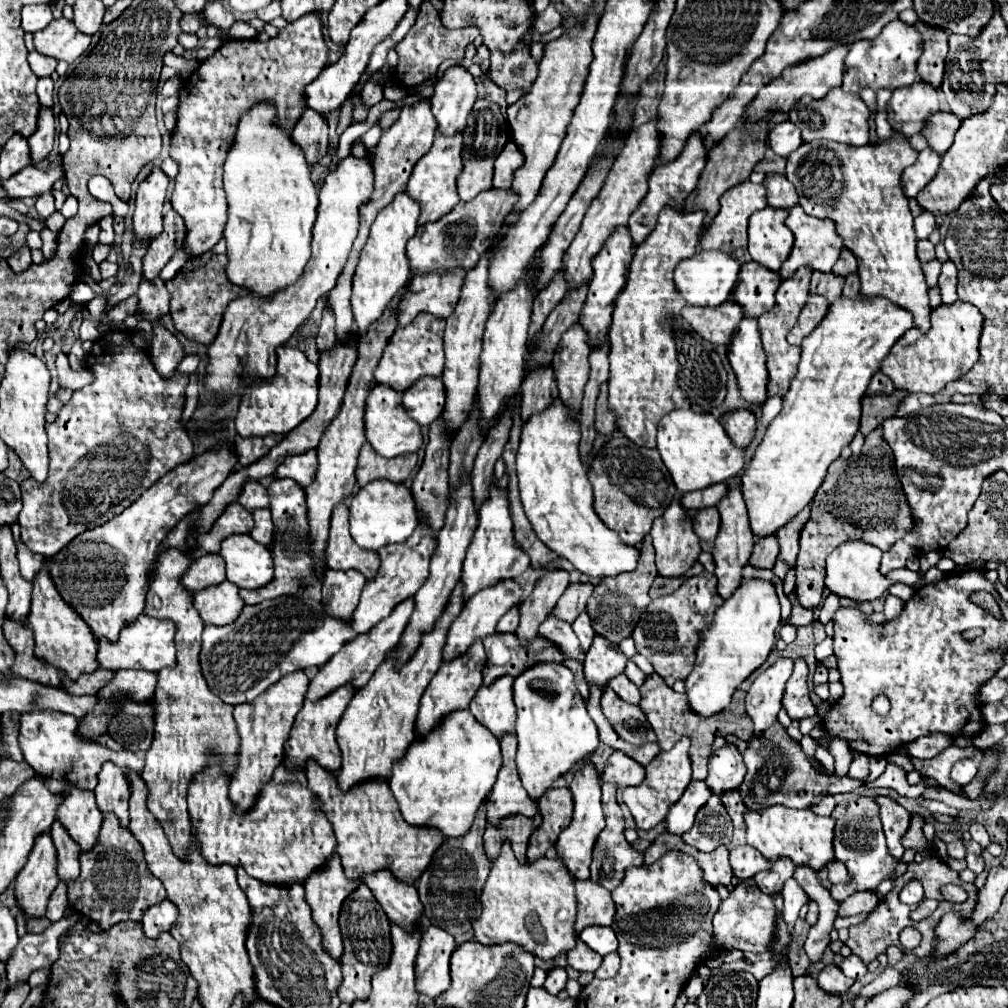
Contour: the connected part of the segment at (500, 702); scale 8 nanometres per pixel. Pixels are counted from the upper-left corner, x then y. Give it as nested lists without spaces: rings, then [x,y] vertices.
[[[498,677],[492,685],[480,685],[470,701],[470,713],[488,727],[496,737],[514,733],[514,701],[512,701],[514,677]]]

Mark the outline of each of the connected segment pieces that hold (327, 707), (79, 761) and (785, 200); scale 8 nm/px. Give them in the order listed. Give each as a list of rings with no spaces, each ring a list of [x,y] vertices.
[[[350,683],[338,687],[336,691],[332,691],[330,695],[326,697],[320,697],[318,701],[304,701],[302,709],[298,711],[296,715],[296,721],[292,725],[292,731],[290,731],[290,737],[284,745],[284,755],[288,761],[292,761],[290,757],[296,757],[298,759],[298,767],[304,767],[306,759],[316,759],[324,769],[330,769],[330,771],[338,771],[340,769],[340,749],[338,749],[338,743],[336,743],[336,723],[342,715],[342,711],[346,709],[346,705],[350,703],[350,697],[354,695],[354,687]]]
[[[32,709],[20,717],[20,749],[24,755],[24,761],[34,767],[38,775],[50,777],[48,785],[50,791],[58,793],[66,787],[66,781],[70,781],[72,787],[78,789],[94,789],[96,787],[96,775],[104,761],[112,761],[124,771],[136,771],[140,773],[144,769],[144,761],[138,759],[130,751],[110,751],[98,743],[86,743],[76,735],[78,719],[74,715],[58,713],[58,711],[44,711],[44,709]]]
[[[768,173],[764,179],[764,187],[766,187],[766,199],[768,205],[774,209],[790,209],[794,205],[798,205],[798,195],[794,185],[790,185],[790,181],[780,175],[780,173]]]

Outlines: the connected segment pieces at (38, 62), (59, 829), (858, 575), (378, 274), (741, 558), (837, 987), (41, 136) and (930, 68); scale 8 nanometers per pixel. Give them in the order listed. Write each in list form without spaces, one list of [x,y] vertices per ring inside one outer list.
[[[30,51],[28,53],[28,63],[32,67],[32,71],[38,75],[38,77],[50,77],[54,71],[56,71],[56,59],[54,57],[48,57],[48,55],[42,55],[38,51]]]
[[[56,819],[52,829],[50,829],[52,841],[56,845],[58,851],[58,875],[64,881],[70,881],[74,877],[78,877],[80,873],[80,863],[78,863],[78,855],[80,855],[80,845],[68,835],[68,831],[64,829],[64,825]]]
[[[844,541],[838,545],[826,559],[826,587],[840,595],[840,597],[850,597],[856,601],[874,601],[878,599],[890,585],[897,581],[884,577],[878,567],[880,567],[880,555],[882,551],[866,541]]]
[[[402,191],[396,193],[394,201],[386,205],[374,219],[368,241],[360,253],[360,261],[352,283],[350,303],[352,303],[354,321],[360,331],[366,331],[370,323],[374,323],[384,313],[384,309],[396,297],[396,293],[408,283],[410,269],[406,261],[406,241],[416,233],[418,217],[420,217],[420,203],[414,201],[406,191]]]
[[[730,479],[728,481],[728,495],[716,505],[718,511],[720,511],[720,517],[722,517],[722,525],[720,525],[720,533],[714,541],[716,549],[714,549],[714,561],[716,561],[716,571],[714,575],[718,577],[718,593],[726,599],[730,597],[730,593],[734,593],[734,589],[740,585],[742,581],[742,567],[748,563],[750,559],[750,553],[752,553],[752,545],[754,545],[754,533],[750,529],[750,523],[748,523],[748,515],[746,515],[746,505],[744,505],[744,499],[742,499],[742,493],[740,489],[736,487],[738,481],[736,479]]]
[[[836,965],[824,967],[824,969],[816,975],[816,981],[818,981],[818,985],[820,985],[826,993],[844,993],[844,991],[848,991],[850,985],[854,983],[854,981],[848,979],[848,977],[840,971],[840,967],[836,967]]]
[[[40,107],[38,115],[38,127],[36,131],[28,137],[30,139],[30,157],[32,163],[42,161],[50,155],[52,145],[54,145],[54,133],[56,133],[56,119],[50,107]]]
[[[920,19],[914,23],[914,27],[922,33],[924,39],[924,53],[918,61],[918,75],[922,81],[938,87],[942,83],[944,59],[948,53],[948,31],[924,25]]]

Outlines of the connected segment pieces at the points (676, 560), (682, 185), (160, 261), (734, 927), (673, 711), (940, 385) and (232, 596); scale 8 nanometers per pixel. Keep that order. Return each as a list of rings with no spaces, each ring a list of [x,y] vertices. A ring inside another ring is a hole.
[[[674,499],[670,503],[670,507],[666,509],[666,513],[662,517],[654,519],[650,535],[652,535],[654,549],[656,549],[656,567],[658,567],[658,573],[664,577],[678,577],[678,575],[686,573],[702,551],[700,539],[696,537],[696,533],[692,529],[692,517],[688,517],[688,511],[682,507],[680,499]]]
[[[692,133],[686,139],[684,149],[680,151],[680,155],[676,159],[672,159],[672,161],[668,161],[664,165],[654,167],[654,171],[652,171],[652,175],[648,179],[650,189],[648,189],[646,197],[642,199],[640,207],[630,215],[630,221],[628,221],[628,227],[632,231],[632,239],[634,239],[636,245],[642,239],[646,239],[646,235],[654,229],[656,219],[658,219],[658,213],[660,213],[660,209],[664,205],[672,205],[672,207],[678,207],[678,209],[684,205],[686,197],[694,191],[694,187],[698,183],[698,177],[700,177],[700,173],[704,169],[704,165],[706,165],[706,143],[704,143],[704,137],[702,137],[702,133]]]
[[[170,209],[164,215],[164,231],[148,243],[146,255],[142,259],[146,279],[154,279],[160,275],[164,265],[170,261],[172,253],[184,243],[184,237],[186,237],[184,221],[174,209]]]
[[[754,879],[742,881],[730,895],[720,903],[720,909],[714,915],[714,935],[718,937],[718,945],[726,949],[740,949],[740,951],[754,951],[762,953],[768,949],[768,943],[774,935],[774,917],[776,907],[768,893],[756,887]]]
[[[652,673],[646,677],[644,685],[640,687],[640,707],[646,713],[648,723],[652,725],[658,743],[662,747],[662,751],[668,751],[676,741],[680,741],[684,735],[692,741],[690,745],[690,759],[692,759],[692,777],[694,779],[704,779],[706,771],[708,771],[708,759],[710,759],[710,751],[712,751],[712,741],[716,735],[726,735],[726,733],[754,733],[754,725],[750,721],[750,717],[746,715],[728,715],[728,713],[718,713],[712,717],[702,717],[698,713],[694,713],[688,707],[688,697],[684,693],[676,693],[674,689],[670,689],[662,677],[658,673]]]
[[[960,299],[954,301],[952,305],[942,303],[936,309],[932,309],[930,317],[932,317],[932,325],[928,333],[924,333],[918,327],[906,331],[906,335],[902,335],[894,343],[894,347],[890,349],[890,355],[882,361],[880,371],[894,381],[896,389],[908,389],[912,393],[938,393],[940,389],[944,389],[946,383],[962,377],[978,361],[978,345],[980,345],[980,335],[984,327],[984,317],[978,309],[974,309],[972,303],[966,303]]]
[[[224,581],[220,585],[212,585],[198,591],[194,595],[194,605],[204,623],[230,625],[238,619],[246,603],[238,595],[238,587],[230,581]]]

